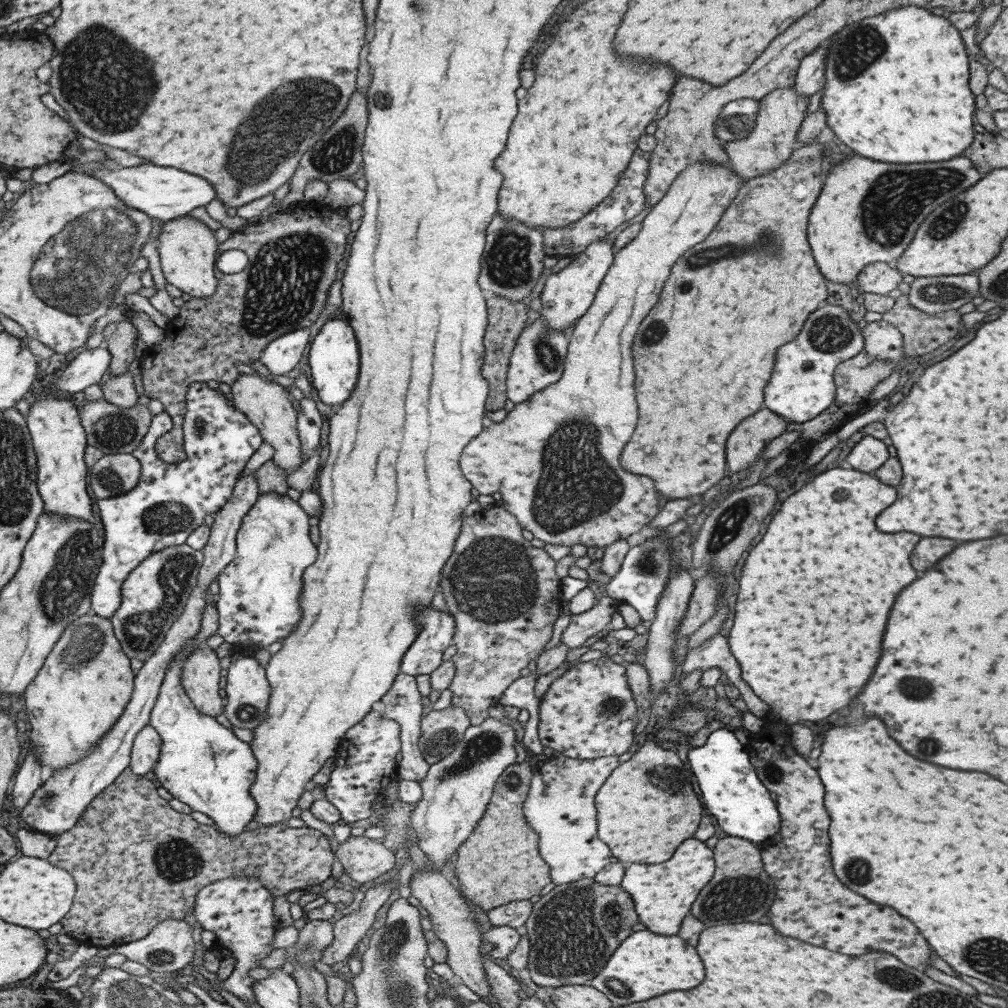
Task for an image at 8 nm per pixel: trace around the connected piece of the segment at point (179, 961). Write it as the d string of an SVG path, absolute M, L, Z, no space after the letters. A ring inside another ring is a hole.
M166 919L158 923L145 937L134 942L115 945L116 953L124 954L128 960L140 962L152 975L176 973L191 964L194 956L194 936L192 927L186 920Z

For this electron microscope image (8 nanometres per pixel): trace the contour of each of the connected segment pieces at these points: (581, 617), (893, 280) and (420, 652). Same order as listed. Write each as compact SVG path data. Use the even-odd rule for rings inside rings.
M602 597L590 610L572 615L560 642L572 651L581 647L589 636L602 635L603 631L610 627L610 616L617 612L618 603L614 598Z
M870 263L858 274L856 285L863 293L888 295L891 290L894 290L898 284L903 282L904 276L903 273L897 270L896 265L889 263Z
M425 606L418 614L419 630L416 640L402 657L401 672L410 676L430 674L442 664L442 654L452 644L455 635L453 615Z

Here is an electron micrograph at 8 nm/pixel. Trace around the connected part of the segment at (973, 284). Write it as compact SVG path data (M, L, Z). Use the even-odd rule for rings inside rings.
M976 273L915 278L910 285L908 302L910 306L928 314L957 310L980 296L979 283Z

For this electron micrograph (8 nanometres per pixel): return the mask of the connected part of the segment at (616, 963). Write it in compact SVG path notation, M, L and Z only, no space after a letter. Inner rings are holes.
M648 929L630 934L606 966L588 982L606 995L614 1007L626 1006L632 1002L644 1002L654 996L666 994L670 990L690 990L696 988L704 978L704 966L694 946L688 946L678 936L654 934Z

